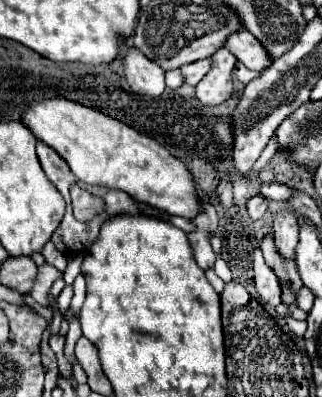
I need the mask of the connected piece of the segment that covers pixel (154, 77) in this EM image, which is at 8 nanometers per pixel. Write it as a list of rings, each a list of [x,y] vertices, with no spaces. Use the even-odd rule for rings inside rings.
[[[124,46],[124,72],[130,88],[136,94],[144,96],[160,96],[164,92],[164,70],[154,66],[148,58],[142,58],[134,46]]]

